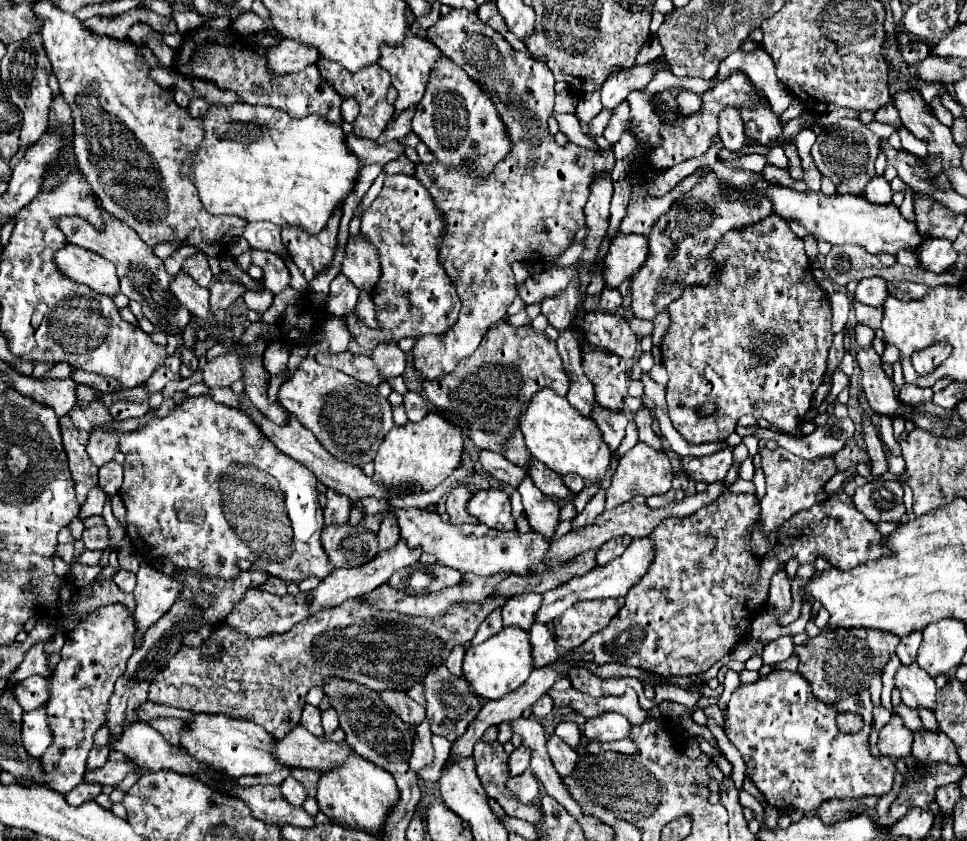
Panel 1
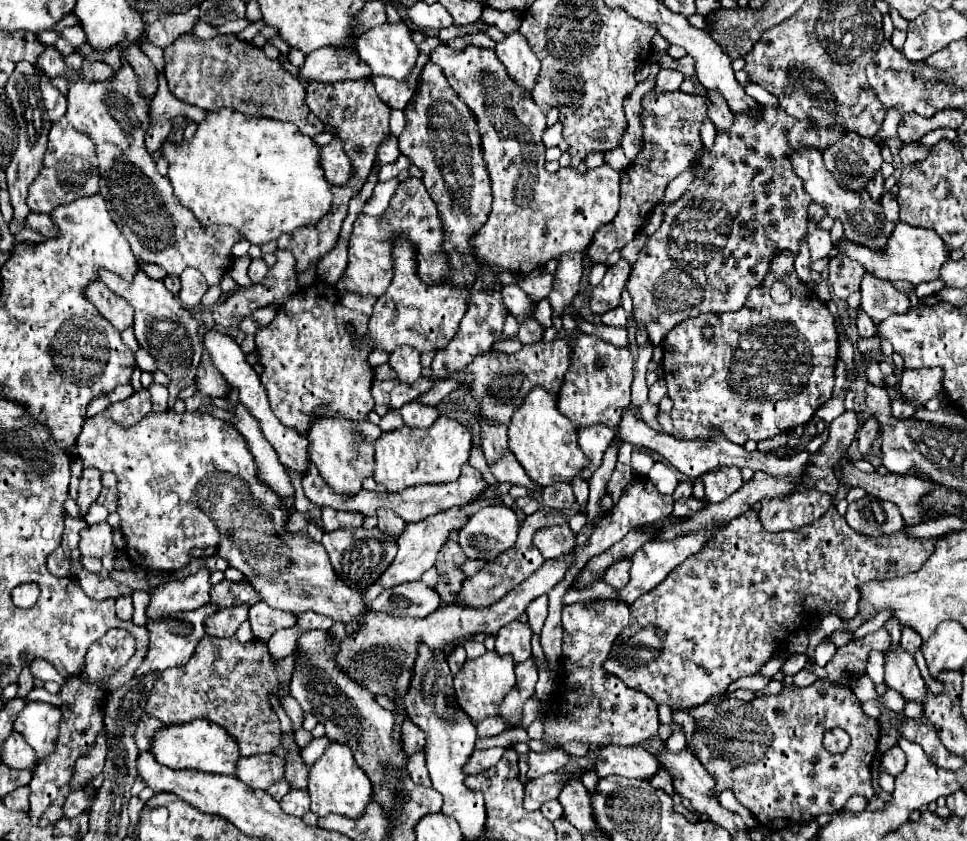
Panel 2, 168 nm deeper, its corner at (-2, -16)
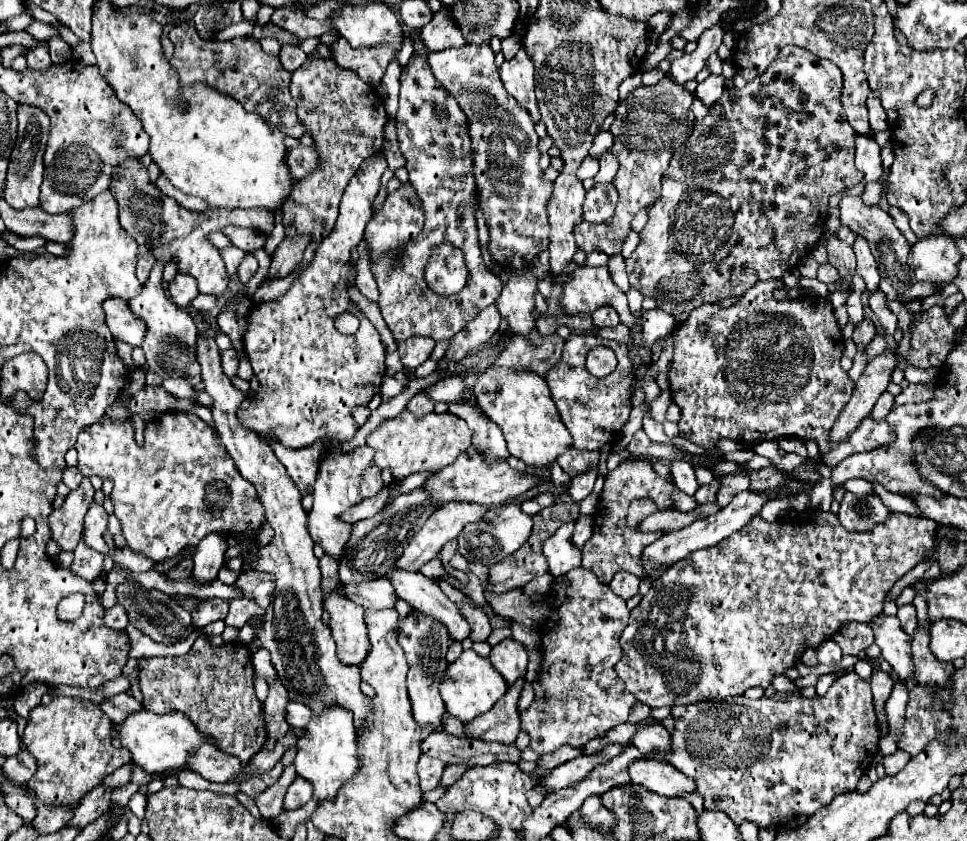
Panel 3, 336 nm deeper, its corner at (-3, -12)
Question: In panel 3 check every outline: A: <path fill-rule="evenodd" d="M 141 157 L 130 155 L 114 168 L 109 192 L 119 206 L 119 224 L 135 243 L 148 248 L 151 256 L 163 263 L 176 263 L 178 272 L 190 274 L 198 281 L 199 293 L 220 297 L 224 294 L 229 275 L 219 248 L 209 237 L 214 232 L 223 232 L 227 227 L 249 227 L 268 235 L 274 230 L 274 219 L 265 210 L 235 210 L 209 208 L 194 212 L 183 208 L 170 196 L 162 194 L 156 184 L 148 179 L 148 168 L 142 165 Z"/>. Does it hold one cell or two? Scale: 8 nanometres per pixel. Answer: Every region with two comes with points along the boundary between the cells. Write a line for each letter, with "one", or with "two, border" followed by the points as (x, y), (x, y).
A: one

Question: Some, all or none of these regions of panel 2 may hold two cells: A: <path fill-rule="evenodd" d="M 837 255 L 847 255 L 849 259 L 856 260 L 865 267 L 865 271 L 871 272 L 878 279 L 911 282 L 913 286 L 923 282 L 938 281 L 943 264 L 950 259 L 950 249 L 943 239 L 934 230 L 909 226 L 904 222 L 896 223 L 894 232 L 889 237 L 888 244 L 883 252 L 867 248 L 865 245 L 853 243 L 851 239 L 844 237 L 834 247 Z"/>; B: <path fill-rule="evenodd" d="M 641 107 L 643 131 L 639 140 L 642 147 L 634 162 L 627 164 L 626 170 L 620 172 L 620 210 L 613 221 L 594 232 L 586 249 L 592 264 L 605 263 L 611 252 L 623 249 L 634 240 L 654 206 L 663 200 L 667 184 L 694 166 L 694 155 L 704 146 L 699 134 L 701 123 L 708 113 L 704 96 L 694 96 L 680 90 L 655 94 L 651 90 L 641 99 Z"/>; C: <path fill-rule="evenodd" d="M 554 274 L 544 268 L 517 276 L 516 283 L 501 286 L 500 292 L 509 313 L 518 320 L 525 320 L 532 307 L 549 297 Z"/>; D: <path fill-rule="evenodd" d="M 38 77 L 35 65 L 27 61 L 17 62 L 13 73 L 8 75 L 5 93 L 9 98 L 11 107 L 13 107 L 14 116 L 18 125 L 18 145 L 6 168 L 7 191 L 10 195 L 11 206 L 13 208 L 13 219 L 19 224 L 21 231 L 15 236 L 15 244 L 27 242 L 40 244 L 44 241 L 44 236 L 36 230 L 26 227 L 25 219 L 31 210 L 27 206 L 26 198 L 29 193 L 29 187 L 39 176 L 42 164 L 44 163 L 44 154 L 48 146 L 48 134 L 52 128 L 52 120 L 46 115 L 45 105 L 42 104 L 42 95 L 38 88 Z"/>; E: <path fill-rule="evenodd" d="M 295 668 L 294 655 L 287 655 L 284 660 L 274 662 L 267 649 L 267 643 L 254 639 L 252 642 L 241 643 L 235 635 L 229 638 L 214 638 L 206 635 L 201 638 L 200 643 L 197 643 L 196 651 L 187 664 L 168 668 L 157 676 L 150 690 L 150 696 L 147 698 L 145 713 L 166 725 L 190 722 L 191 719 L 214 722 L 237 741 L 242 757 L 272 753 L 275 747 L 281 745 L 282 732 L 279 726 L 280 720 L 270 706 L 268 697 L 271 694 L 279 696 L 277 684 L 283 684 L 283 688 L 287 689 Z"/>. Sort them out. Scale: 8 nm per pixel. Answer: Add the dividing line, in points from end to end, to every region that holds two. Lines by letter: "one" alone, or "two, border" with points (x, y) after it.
A: one
B: one
C: two, border (516, 283), (524, 294), (534, 305)
D: one
E: one

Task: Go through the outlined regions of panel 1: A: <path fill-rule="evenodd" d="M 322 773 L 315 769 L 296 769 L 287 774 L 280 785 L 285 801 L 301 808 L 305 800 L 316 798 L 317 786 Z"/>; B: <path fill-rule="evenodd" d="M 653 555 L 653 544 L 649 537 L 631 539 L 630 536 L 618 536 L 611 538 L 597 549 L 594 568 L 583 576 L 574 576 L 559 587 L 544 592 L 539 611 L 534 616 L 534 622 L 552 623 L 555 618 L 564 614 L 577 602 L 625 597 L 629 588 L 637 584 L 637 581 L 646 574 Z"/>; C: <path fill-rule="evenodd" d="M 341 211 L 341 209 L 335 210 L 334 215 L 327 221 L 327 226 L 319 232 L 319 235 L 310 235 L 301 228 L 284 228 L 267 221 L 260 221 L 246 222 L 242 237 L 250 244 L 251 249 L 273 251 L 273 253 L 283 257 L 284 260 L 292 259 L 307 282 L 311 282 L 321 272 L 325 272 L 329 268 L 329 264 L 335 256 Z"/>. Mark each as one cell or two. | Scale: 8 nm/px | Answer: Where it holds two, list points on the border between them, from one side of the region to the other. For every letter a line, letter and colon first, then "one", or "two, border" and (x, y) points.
A: two, border (288, 774), (292, 775), (299, 782), (307, 797)
B: two, border (632, 539), (620, 555), (603, 565), (596, 565)
C: two, border (282, 227), (280, 230), (281, 240), (290, 258)

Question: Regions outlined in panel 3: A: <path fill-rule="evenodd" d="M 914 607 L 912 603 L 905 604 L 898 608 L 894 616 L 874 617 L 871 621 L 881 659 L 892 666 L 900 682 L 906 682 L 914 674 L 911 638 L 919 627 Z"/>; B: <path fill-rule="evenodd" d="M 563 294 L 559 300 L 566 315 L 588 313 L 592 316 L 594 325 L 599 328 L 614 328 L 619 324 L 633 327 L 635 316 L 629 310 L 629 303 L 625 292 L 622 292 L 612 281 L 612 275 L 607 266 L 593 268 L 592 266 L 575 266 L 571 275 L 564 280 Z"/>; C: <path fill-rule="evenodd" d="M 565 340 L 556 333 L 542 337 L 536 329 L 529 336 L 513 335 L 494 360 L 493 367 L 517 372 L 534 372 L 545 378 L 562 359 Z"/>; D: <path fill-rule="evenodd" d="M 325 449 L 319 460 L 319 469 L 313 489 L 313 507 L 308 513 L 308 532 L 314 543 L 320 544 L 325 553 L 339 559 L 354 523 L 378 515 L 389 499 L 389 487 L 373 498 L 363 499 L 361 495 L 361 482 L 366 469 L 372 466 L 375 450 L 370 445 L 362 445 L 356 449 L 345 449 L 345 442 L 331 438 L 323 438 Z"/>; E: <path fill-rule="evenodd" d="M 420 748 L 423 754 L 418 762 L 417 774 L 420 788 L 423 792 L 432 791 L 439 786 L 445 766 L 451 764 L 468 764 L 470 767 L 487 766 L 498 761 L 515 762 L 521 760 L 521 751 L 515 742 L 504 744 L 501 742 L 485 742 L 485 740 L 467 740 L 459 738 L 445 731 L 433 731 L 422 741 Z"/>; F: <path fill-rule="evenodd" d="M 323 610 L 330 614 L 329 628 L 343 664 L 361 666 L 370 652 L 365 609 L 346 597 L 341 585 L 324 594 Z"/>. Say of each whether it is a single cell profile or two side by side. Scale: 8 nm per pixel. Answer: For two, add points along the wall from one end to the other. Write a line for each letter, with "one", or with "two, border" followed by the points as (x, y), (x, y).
A: two, border (894, 615), (897, 617), (902, 630), (910, 639)
B: two, border (590, 314), (602, 305), (609, 305), (618, 314), (621, 322)
C: one
D: two, border (363, 499), (352, 504), (338, 517), (343, 522), (351, 525)
E: two, border (423, 754), (426, 753), (432, 758), (439, 758), (447, 764)
F: one

